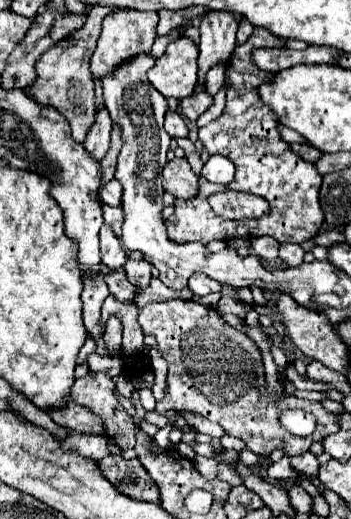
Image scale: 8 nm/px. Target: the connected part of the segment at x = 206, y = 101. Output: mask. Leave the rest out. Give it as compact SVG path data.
M195 91L191 97L185 97L185 99L181 101L181 113L183 113L187 119L197 121L197 117L203 115L203 113L209 109L211 103L213 103L213 97L211 97L209 93L205 93L205 91Z

